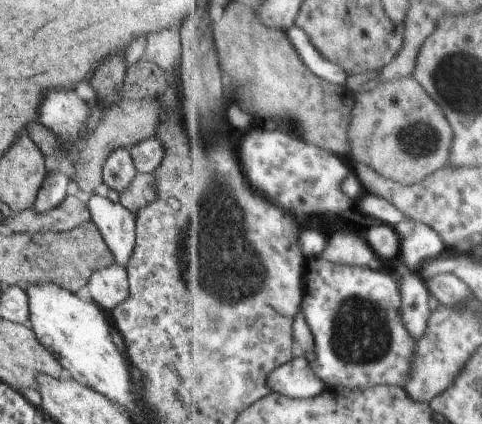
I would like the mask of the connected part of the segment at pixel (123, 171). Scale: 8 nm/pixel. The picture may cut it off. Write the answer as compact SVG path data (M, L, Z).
M119 147L113 149L106 157L102 167L101 179L109 189L121 193L131 180L135 177L136 171L133 167L128 149Z

